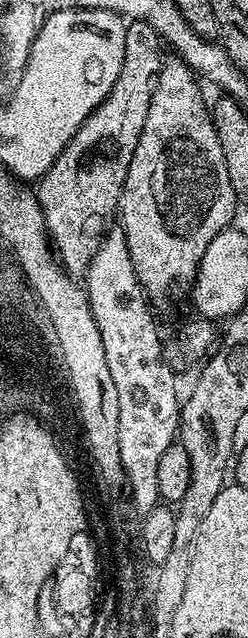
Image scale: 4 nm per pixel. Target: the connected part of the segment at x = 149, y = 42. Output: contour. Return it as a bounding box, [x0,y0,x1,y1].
[34,21,162,275]

